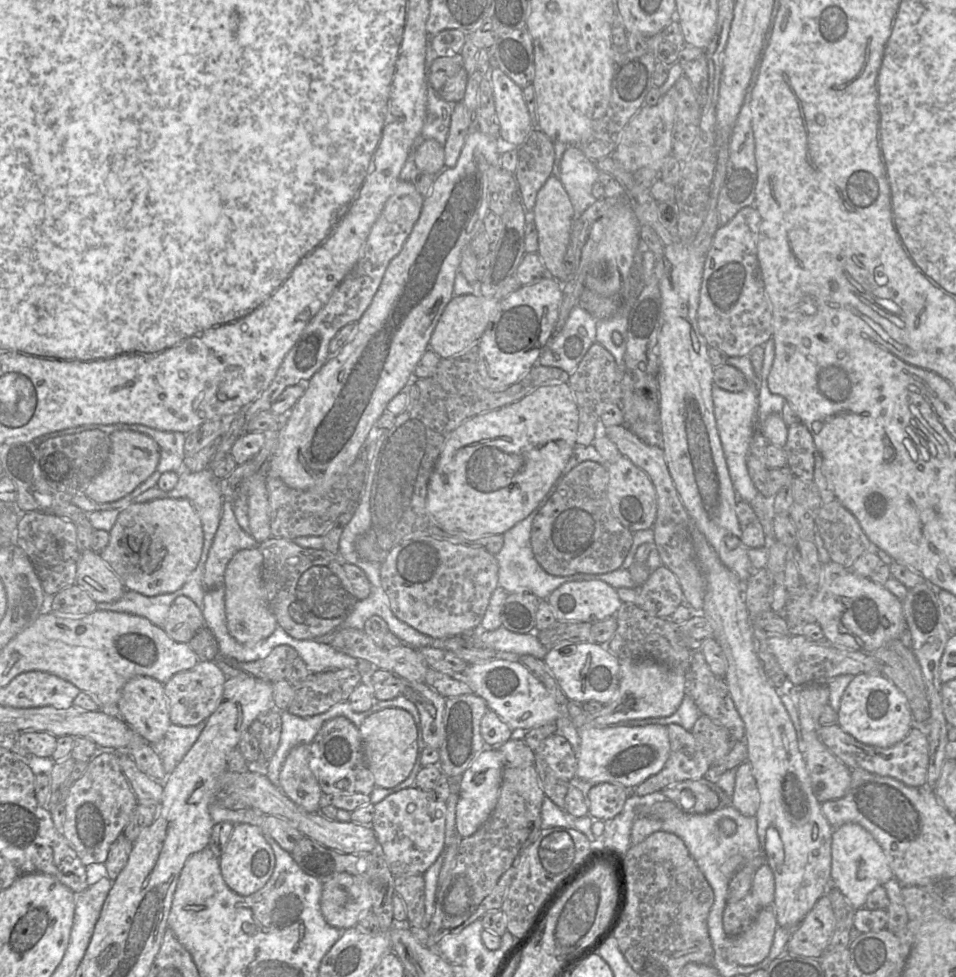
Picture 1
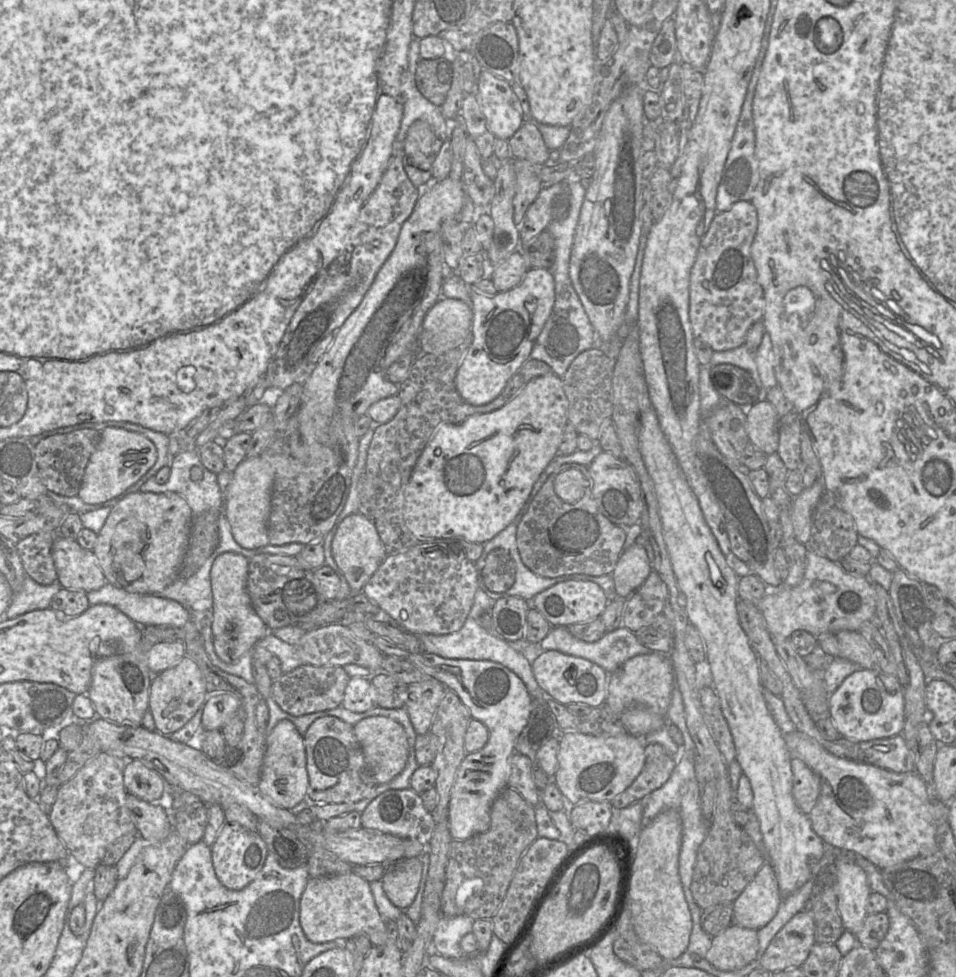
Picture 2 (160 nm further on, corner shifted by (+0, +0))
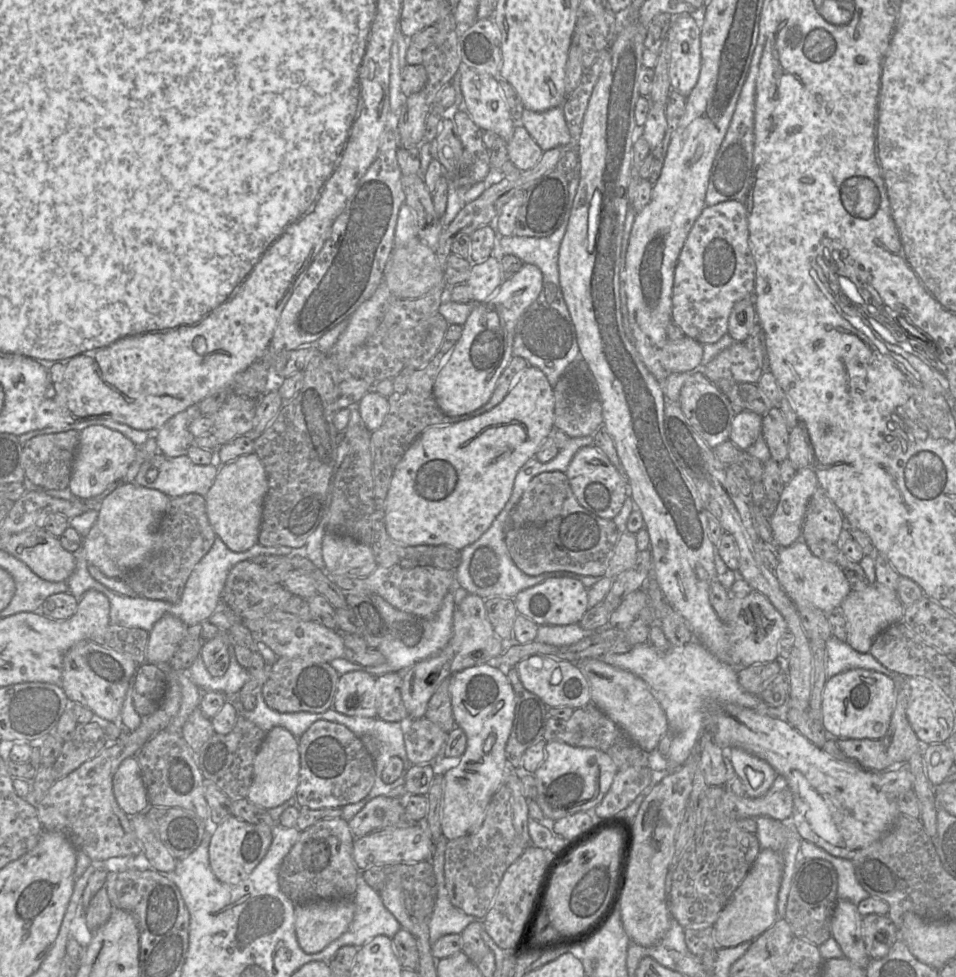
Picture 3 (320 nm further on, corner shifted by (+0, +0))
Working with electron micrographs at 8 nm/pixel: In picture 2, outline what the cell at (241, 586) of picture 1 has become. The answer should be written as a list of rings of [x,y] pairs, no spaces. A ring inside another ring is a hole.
[[[224,553],[213,563],[210,579],[213,595],[212,636],[218,657],[225,663],[235,664],[269,632],[255,612],[247,592],[249,559],[237,553]]]

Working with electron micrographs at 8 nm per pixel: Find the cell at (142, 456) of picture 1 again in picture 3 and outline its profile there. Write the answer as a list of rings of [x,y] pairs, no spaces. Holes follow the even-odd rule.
[[[89,426],[79,433],[79,442],[68,485],[81,498],[101,494],[112,483],[122,480],[136,456],[136,445],[122,433],[105,426]]]

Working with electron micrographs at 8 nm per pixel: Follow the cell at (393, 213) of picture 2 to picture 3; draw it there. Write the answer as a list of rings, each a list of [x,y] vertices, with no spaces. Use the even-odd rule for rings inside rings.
[[[394,125],[382,134],[376,157],[349,199],[343,212],[334,221],[331,232],[313,261],[306,268],[291,297],[281,312],[270,341],[275,358],[287,351],[315,344],[326,332],[348,319],[376,291],[384,278],[384,269],[394,249],[394,234],[398,213],[405,204],[403,174],[397,160],[399,138]]]

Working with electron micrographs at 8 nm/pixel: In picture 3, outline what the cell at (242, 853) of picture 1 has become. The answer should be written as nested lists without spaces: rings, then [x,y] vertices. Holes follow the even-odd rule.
[[[228,816],[215,827],[209,844],[209,863],[215,877],[222,883],[236,885],[246,879],[265,856],[273,838],[273,830]]]

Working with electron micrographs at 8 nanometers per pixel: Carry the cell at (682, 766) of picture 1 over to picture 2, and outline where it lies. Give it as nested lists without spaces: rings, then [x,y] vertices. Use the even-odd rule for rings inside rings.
[[[653,743],[645,747],[645,764],[636,779],[610,803],[613,809],[621,809],[641,800],[652,791],[660,788],[671,776],[676,758],[662,745]]]

